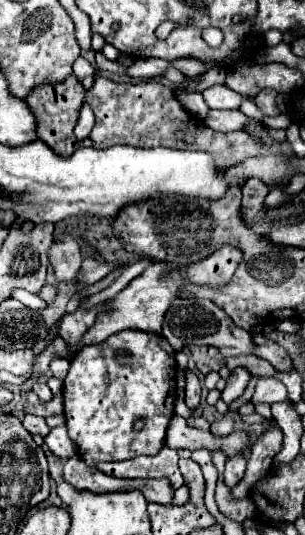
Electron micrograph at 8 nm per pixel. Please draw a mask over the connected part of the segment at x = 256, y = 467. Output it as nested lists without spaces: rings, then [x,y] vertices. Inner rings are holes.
[[[272,424],[268,430],[264,430],[264,434],[256,440],[256,444],[252,446],[252,454],[248,458],[248,466],[246,466],[246,476],[244,480],[232,488],[232,496],[234,498],[244,498],[248,496],[248,492],[252,490],[252,484],[264,474],[264,470],[270,468],[272,458],[280,452],[282,448],[282,430],[278,424]]]

